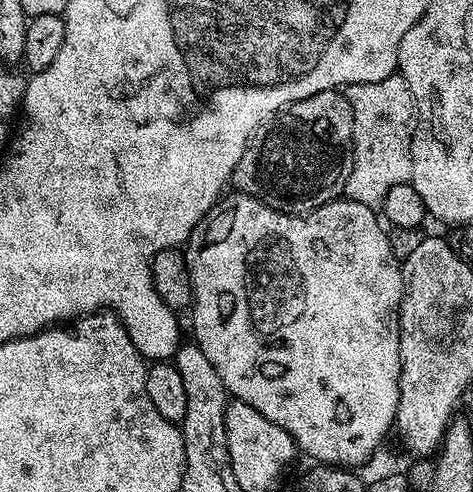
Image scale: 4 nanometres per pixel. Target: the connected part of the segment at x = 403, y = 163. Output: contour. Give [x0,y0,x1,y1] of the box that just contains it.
[343,73,415,209]

